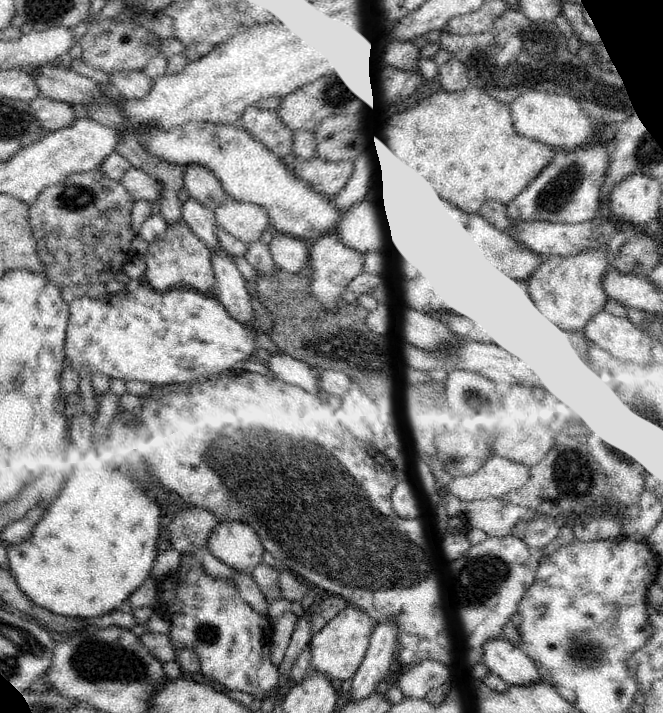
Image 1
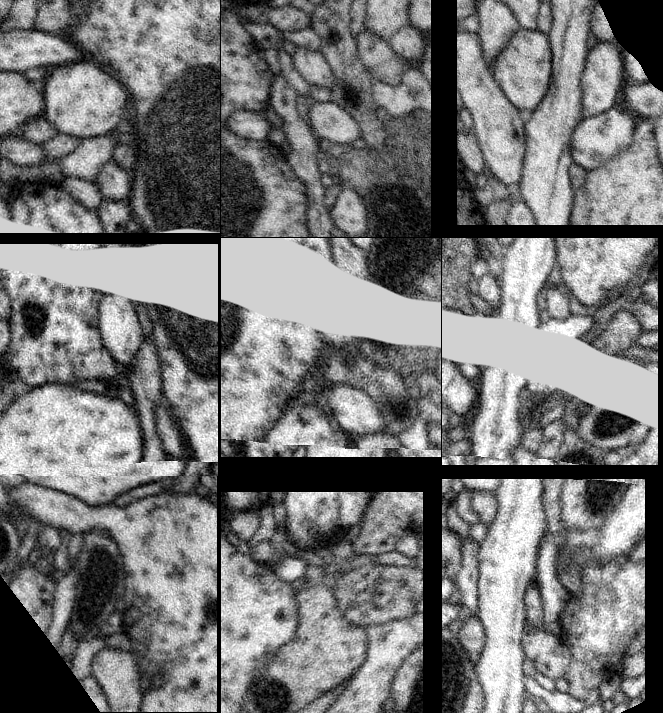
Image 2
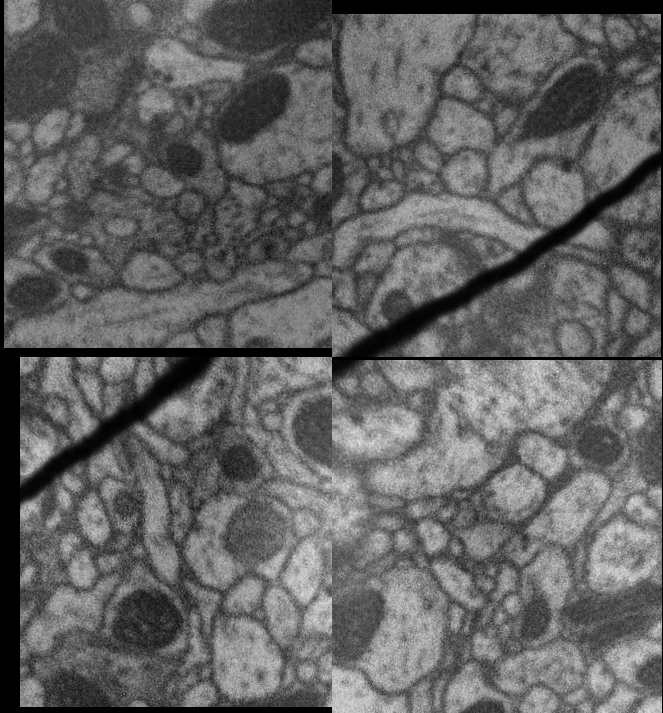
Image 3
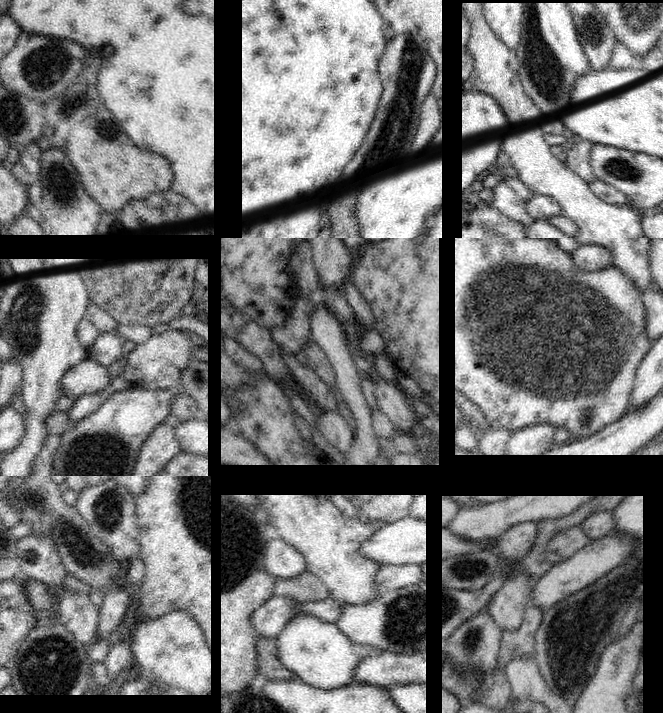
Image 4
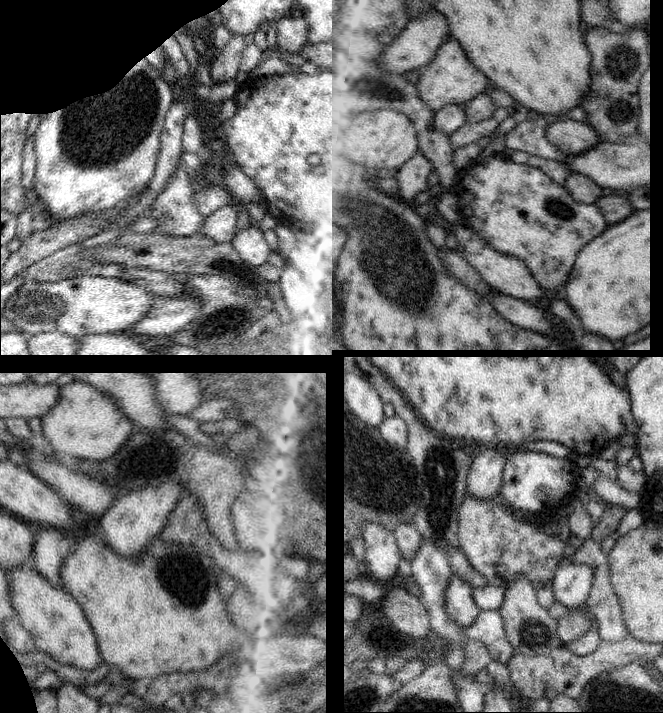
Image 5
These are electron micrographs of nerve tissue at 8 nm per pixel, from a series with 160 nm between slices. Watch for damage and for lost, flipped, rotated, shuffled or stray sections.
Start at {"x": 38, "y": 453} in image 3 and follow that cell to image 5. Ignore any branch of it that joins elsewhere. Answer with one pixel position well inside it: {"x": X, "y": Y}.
{"x": 302, "y": 148}

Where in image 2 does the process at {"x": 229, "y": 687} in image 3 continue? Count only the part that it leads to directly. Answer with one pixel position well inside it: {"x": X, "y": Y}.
{"x": 521, "y": 73}

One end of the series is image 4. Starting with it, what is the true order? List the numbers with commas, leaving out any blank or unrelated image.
4, 1, 2, 5, 3

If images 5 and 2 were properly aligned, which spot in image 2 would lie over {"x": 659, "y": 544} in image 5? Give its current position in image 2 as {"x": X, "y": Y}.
{"x": 284, "y": 620}

